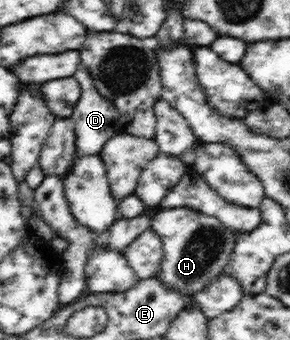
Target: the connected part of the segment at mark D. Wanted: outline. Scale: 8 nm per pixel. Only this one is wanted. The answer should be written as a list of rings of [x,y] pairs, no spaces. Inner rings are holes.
[[[79,68],[77,73],[73,76],[78,82],[81,95],[74,105],[74,111],[71,114],[72,121],[75,123],[76,132],[76,157],[74,162],[80,157],[86,157],[86,155],[99,155],[99,150],[102,149],[102,145],[114,137],[116,132],[122,130],[120,121],[120,112],[118,108],[114,107],[114,104],[100,95],[100,92],[96,89],[95,81],[87,69]]]

